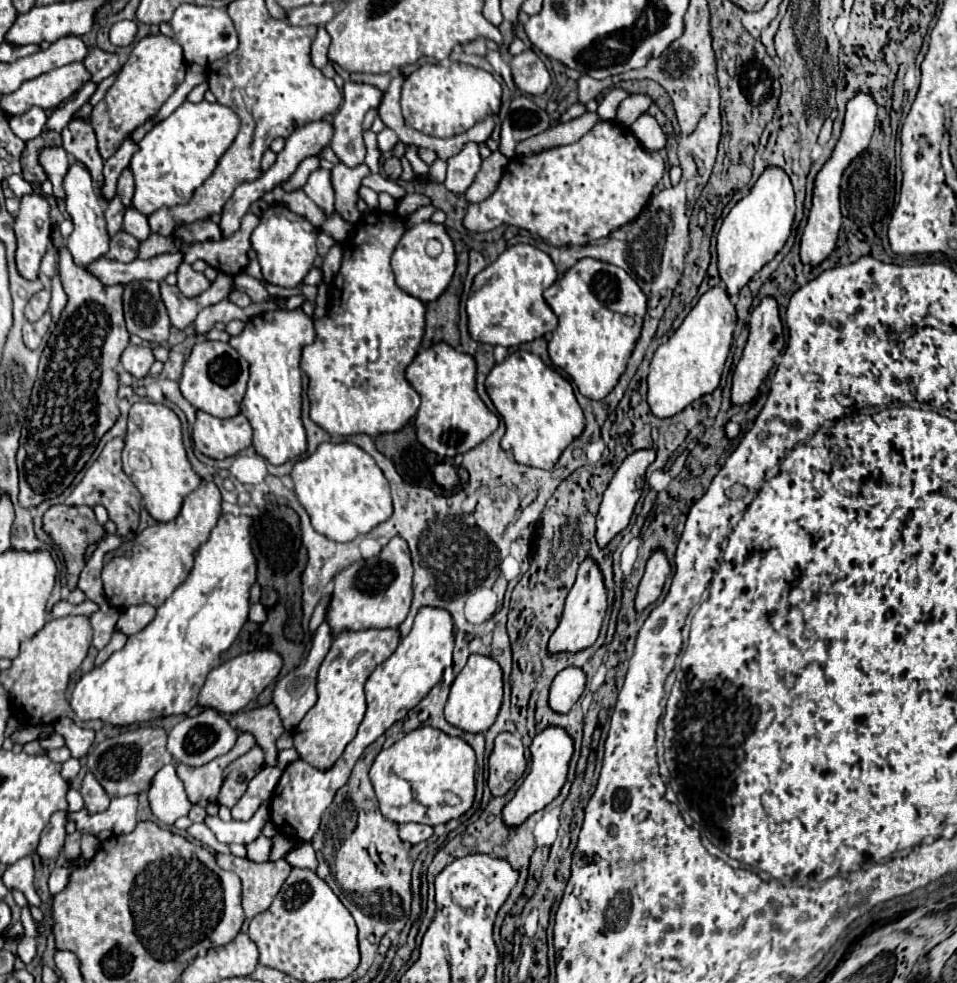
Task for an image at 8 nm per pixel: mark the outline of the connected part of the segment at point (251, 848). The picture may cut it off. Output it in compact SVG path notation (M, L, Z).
M259 836L255 842L247 844L247 858L253 862L267 862L271 852L271 840L267 836Z

